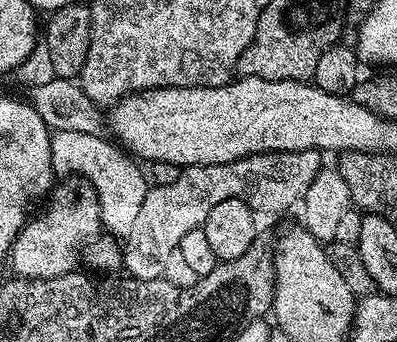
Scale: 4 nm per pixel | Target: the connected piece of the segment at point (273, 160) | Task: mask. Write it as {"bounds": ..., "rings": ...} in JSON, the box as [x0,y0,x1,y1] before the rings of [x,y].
{"bounds":[122,151,321,279],"rings":[[[270,151],[247,155],[225,165],[182,168],[173,185],[152,186],[126,238],[122,240],[123,267],[133,279],[162,279],[165,260],[177,250],[181,237],[202,227],[209,209],[221,201],[240,199],[263,215],[279,215],[298,204],[321,170],[318,151]]]}

